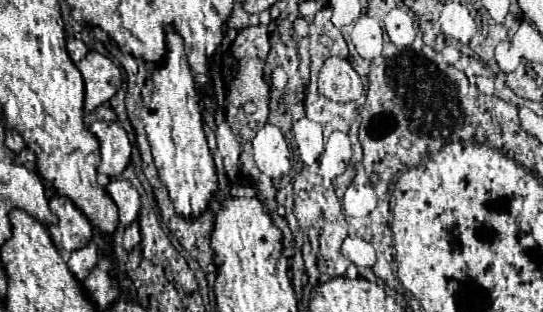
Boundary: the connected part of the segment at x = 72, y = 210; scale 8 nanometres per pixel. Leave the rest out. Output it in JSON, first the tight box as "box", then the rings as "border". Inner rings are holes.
{"box":[47,196,93,252],"border":[[[53,196],[49,200],[49,208],[59,218],[57,224],[47,228],[59,252],[73,252],[91,242],[93,226],[69,198]]]}

